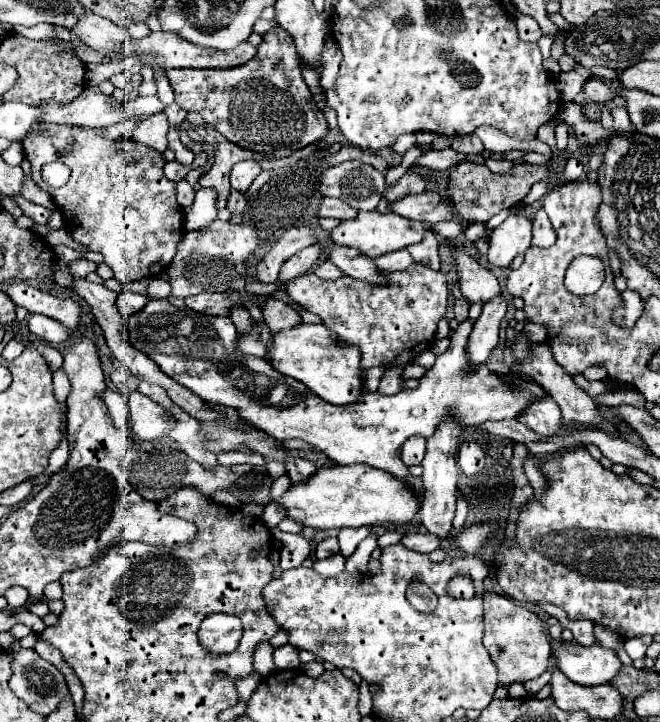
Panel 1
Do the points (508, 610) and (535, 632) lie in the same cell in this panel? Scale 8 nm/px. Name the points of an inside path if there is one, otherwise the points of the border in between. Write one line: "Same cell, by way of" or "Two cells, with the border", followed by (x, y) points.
Same cell, by way of (520, 615), (529, 625)

